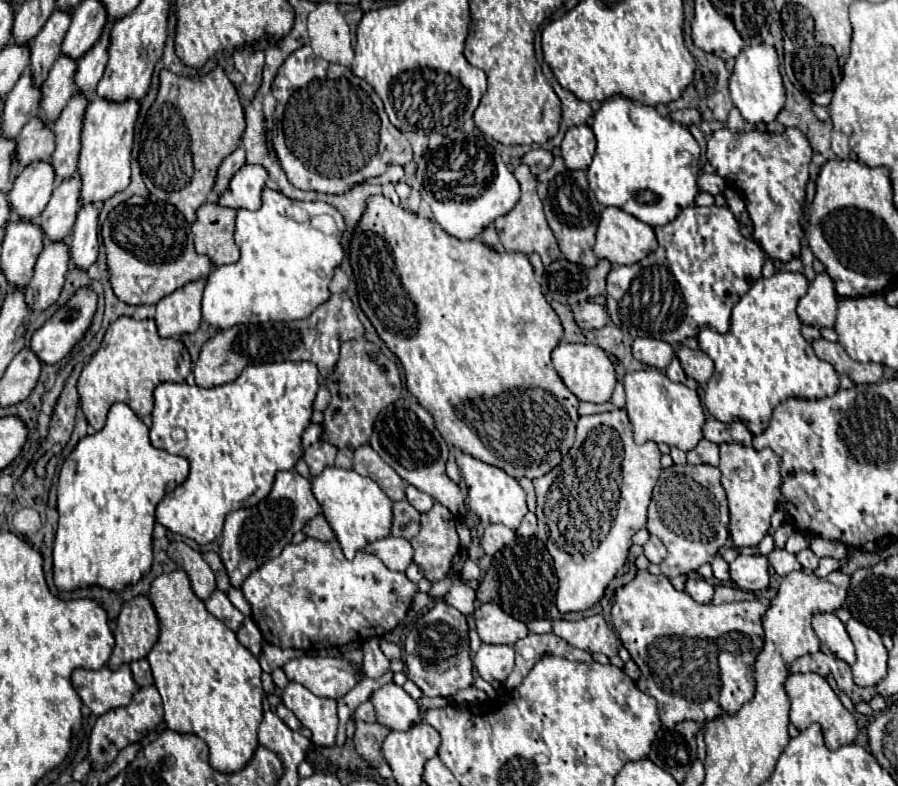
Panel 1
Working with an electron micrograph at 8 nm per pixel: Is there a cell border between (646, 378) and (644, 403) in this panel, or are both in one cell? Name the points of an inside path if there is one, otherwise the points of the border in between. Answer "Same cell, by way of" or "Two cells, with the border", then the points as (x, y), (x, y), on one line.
Same cell, by way of (648, 392)

